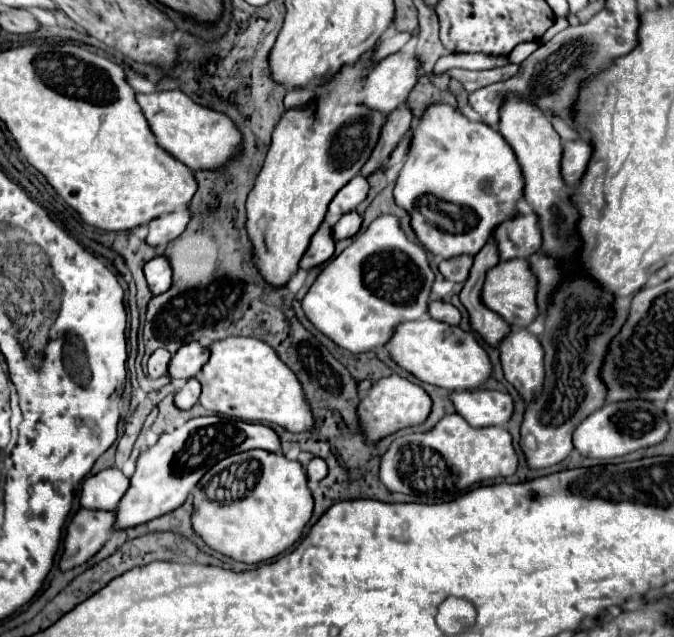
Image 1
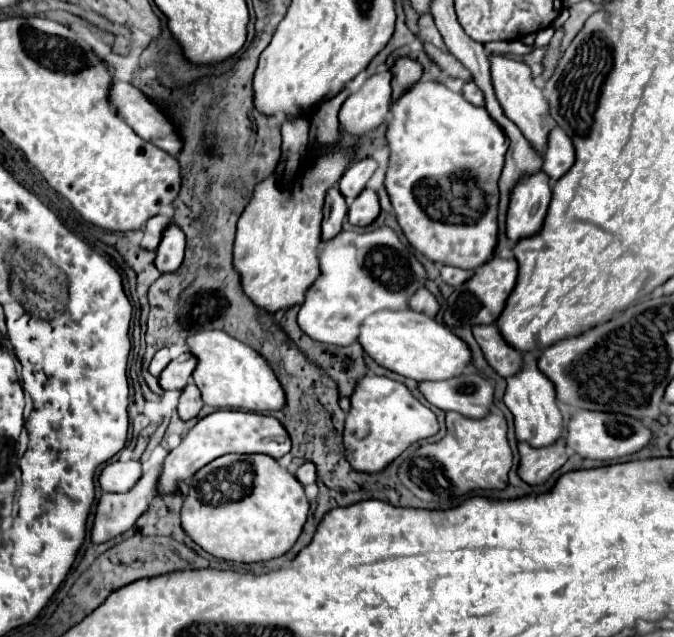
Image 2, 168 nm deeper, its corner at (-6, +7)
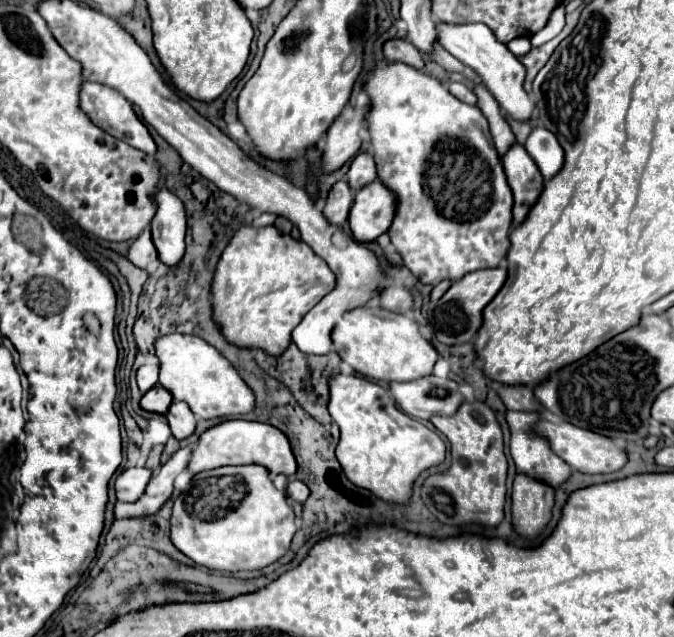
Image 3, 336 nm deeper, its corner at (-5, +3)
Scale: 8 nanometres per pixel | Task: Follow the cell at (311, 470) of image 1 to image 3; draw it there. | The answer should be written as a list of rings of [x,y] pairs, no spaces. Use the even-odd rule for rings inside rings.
[[[291,480],[285,494],[287,494],[287,498],[291,498],[291,500],[305,502],[307,496],[309,496],[309,488],[307,488],[303,482],[299,482],[299,480]]]

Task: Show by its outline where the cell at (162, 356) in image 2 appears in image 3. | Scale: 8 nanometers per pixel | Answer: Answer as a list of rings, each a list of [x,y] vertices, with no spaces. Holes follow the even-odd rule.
[[[145,364],[137,370],[137,386],[145,394],[157,384],[157,364]]]

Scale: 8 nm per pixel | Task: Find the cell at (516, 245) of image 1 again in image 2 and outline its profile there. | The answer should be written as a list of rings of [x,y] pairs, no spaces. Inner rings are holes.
[[[538,172],[530,178],[524,178],[514,188],[514,196],[510,198],[510,214],[508,214],[508,220],[506,220],[506,226],[508,226],[506,234],[514,244],[524,240],[524,238],[536,236],[542,230],[542,222],[546,218],[548,204],[550,204],[550,184],[548,184],[548,180],[550,178],[544,172]]]

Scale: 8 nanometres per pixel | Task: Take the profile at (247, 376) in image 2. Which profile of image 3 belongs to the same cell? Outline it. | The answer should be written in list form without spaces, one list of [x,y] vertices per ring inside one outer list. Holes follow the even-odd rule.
[[[167,334],[155,340],[155,356],[159,360],[159,386],[163,386],[171,396],[173,402],[187,402],[191,412],[197,418],[211,420],[211,418],[225,418],[247,414],[255,406],[255,396],[239,378],[237,370],[229,366],[213,346],[203,342],[197,336],[187,334]]]

